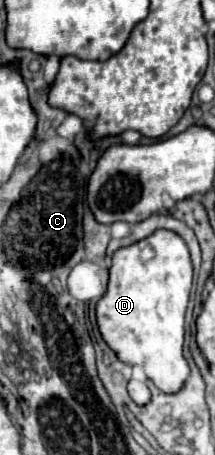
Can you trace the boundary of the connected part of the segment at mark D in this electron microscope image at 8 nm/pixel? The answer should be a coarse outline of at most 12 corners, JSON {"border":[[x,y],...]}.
{"border":[[170,230],[112,256],[104,342],[164,394],[190,378],[192,260]]}

